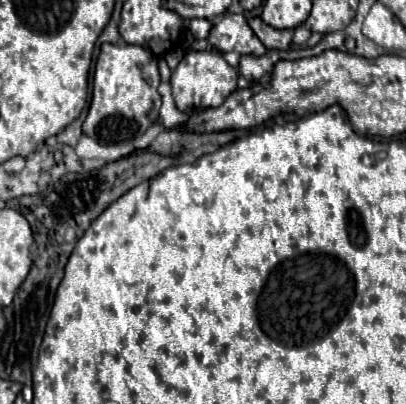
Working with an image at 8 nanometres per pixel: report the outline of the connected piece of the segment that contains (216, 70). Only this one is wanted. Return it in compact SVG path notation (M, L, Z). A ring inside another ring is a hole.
M204 50L204 52L188 52L182 62L176 66L170 78L172 86L172 96L176 102L176 108L184 114L192 114L196 110L206 110L206 108L216 108L220 106L234 90L238 82L238 72L232 68L220 52L214 50Z

